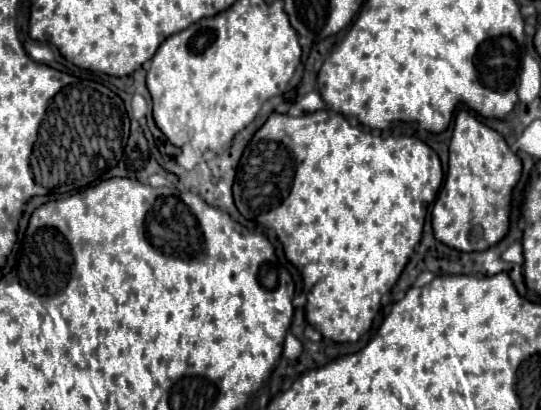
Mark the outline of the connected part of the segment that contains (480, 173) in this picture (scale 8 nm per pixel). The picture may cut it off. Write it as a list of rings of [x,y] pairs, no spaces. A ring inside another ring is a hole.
[[[462,109],[454,121],[450,141],[450,163],[446,181],[432,207],[434,237],[458,251],[486,251],[500,243],[510,231],[512,191],[522,175],[520,159],[510,151],[504,137],[480,123],[470,111]],[[474,225],[484,229],[480,241],[470,241]]]

